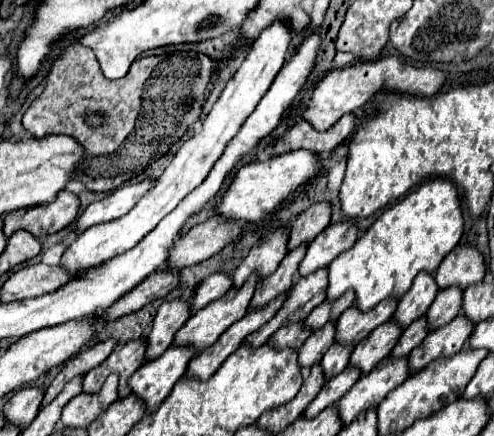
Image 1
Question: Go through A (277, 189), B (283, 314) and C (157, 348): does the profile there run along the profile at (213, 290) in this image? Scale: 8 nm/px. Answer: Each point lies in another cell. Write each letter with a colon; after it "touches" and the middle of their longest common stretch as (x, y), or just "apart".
A: apart
B: apart
C: touches (191, 306)

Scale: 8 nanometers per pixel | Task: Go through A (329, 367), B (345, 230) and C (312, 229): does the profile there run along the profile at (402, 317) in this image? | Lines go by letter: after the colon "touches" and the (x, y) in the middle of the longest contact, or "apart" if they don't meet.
A: apart
B: apart
C: apart

